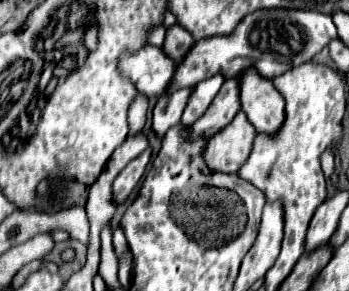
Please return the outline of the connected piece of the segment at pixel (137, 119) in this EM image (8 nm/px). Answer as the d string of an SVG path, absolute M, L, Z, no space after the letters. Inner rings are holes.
M139 94L137 102L129 108L129 136L135 136L145 126L145 114L147 114L147 96Z

